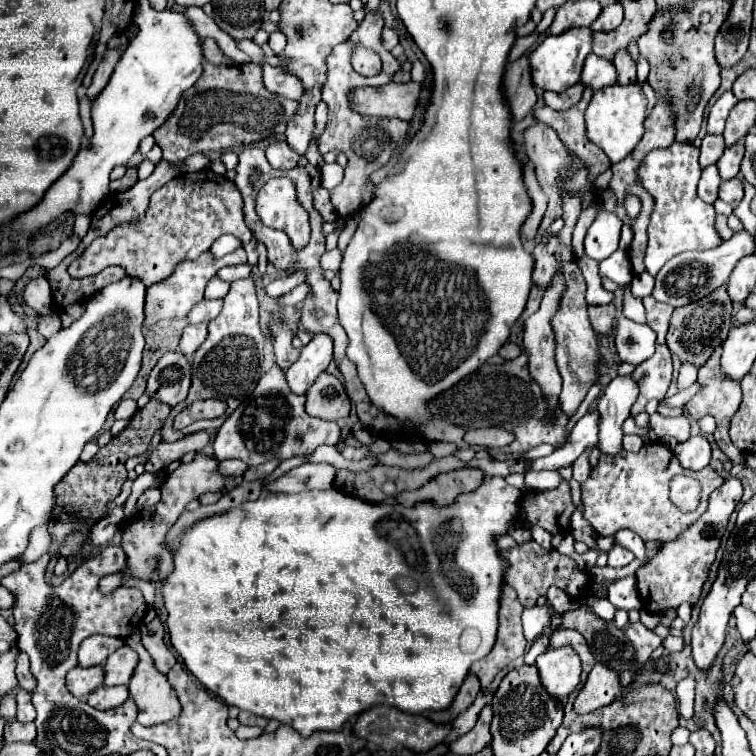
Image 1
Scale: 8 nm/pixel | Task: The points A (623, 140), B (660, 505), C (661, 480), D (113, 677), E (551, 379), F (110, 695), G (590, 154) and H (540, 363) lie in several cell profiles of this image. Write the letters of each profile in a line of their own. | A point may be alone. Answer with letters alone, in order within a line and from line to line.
A
B C
D
E H
F
G

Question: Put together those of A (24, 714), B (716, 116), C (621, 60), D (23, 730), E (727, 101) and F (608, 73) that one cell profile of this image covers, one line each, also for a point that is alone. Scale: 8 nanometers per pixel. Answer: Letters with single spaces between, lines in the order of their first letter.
A
B E
C
D
F

